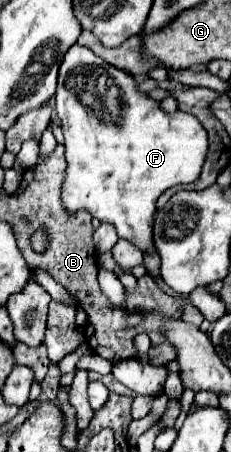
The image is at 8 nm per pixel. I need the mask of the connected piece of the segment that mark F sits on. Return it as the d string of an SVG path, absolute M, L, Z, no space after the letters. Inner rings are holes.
M72 45L62 59L54 103L62 121L68 163L60 191L66 213L74 215L76 211L86 209L102 223L114 225L118 237L130 241L140 251L156 253L152 239L156 201L166 189L198 179L208 149L204 127L190 113L166 113L160 107L160 101L138 89L138 83L132 75L110 67L104 59L82 45ZM82 65L104 67L106 73L114 77L124 101L120 121L104 121L90 113L90 109L86 109L76 99L76 93L66 87L66 79L72 69Z

